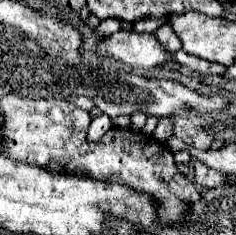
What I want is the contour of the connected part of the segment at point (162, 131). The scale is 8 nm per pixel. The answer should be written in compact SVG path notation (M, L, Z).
M159 118L159 124L157 124L153 136L159 138L159 140L167 140L171 136L171 120L169 118Z

